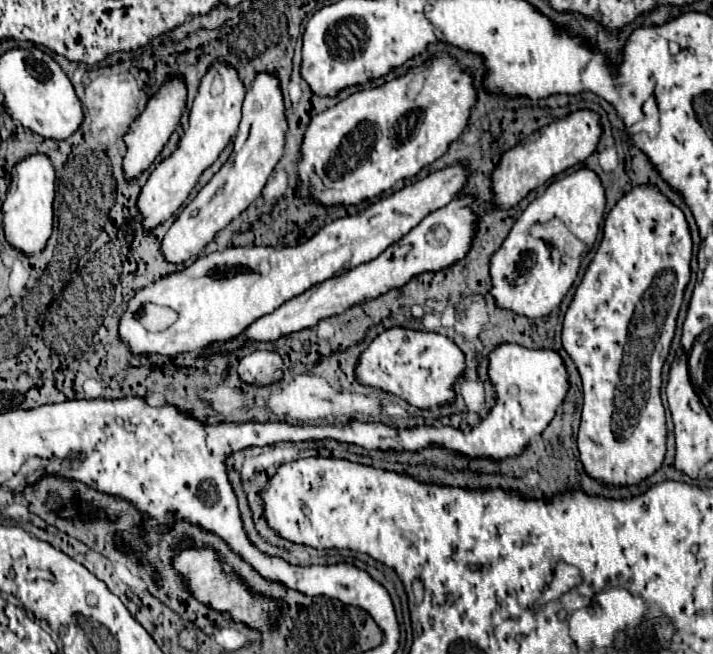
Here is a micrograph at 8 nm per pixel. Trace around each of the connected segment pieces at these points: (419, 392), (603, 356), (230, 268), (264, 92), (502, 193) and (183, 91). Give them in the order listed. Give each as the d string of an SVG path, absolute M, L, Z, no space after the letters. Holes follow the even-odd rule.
M391 327L365 347L353 373L359 385L397 395L409 405L429 411L433 407L455 403L455 383L463 377L463 371L465 353L449 337L429 331Z
M637 185L607 215L599 251L565 313L563 347L583 379L583 415L577 435L579 459L585 473L605 487L639 485L663 465L667 425L661 401L661 373L675 337L683 295L691 281L691 255L693 239L685 213L655 185Z
M455 163L445 169L433 171L427 177L423 177L411 185L405 185L403 189L375 201L373 205L369 205L365 211L361 211L357 215L347 215L343 219L337 219L337 221L325 225L313 239L309 239L297 247L273 249L273 247L255 247L253 245L253 247L225 249L225 251L217 251L217 253L199 257L195 263L191 263L183 271L161 277L161 281L135 293L135 297L129 301L129 305L125 309L125 315L121 317L119 337L131 347L133 353L159 353L159 355L179 355L179 353L187 353L187 351L197 353L215 341L233 339L233 337L241 335L253 321L257 321L259 317L263 317L267 313L273 313L285 301L301 295L309 287L313 287L329 277L337 277L365 261L373 261L373 257L381 255L389 245L393 245L393 241L399 241L405 233L409 233L409 229L419 225L429 213L451 203L463 191L465 183L467 183L467 167L465 167L465 163ZM149 303L167 305L167 307L175 309L179 313L177 323L161 333L149 333L139 321L145 305L149 305Z
M265 71L257 73L251 89L247 91L245 103L243 103L243 119L239 123L239 131L237 131L237 137L235 137L235 149L233 149L229 161L221 167L221 171L215 173L215 177L197 193L197 197L181 211L181 215L175 219L171 229L165 233L163 243L161 243L161 253L163 253L165 261L179 265L179 263L185 263L191 257L199 255L213 241L217 231L221 231L235 217L239 217L241 211L245 211L261 195L271 171L275 169L275 165L281 159L283 143L285 143L285 131L287 131L285 99L283 99L283 91L281 91L281 85L279 85L279 77L275 73L265 73Z
M591 109L573 111L567 117L557 119L547 127L541 127L527 141L523 141L505 155L501 169L493 175L493 203L501 209L509 209L517 205L523 197L527 197L529 191L549 181L553 175L559 175L565 169L585 161L597 149L601 133L603 129L599 125L599 115Z
M169 75L165 81L159 85L159 89L149 97L143 113L131 123L131 129L123 135L125 141L125 157L123 157L123 175L127 181L133 181L139 177L143 171L147 171L155 157L161 153L161 149L167 145L171 133L175 131L183 111L187 105L187 85L183 75Z

